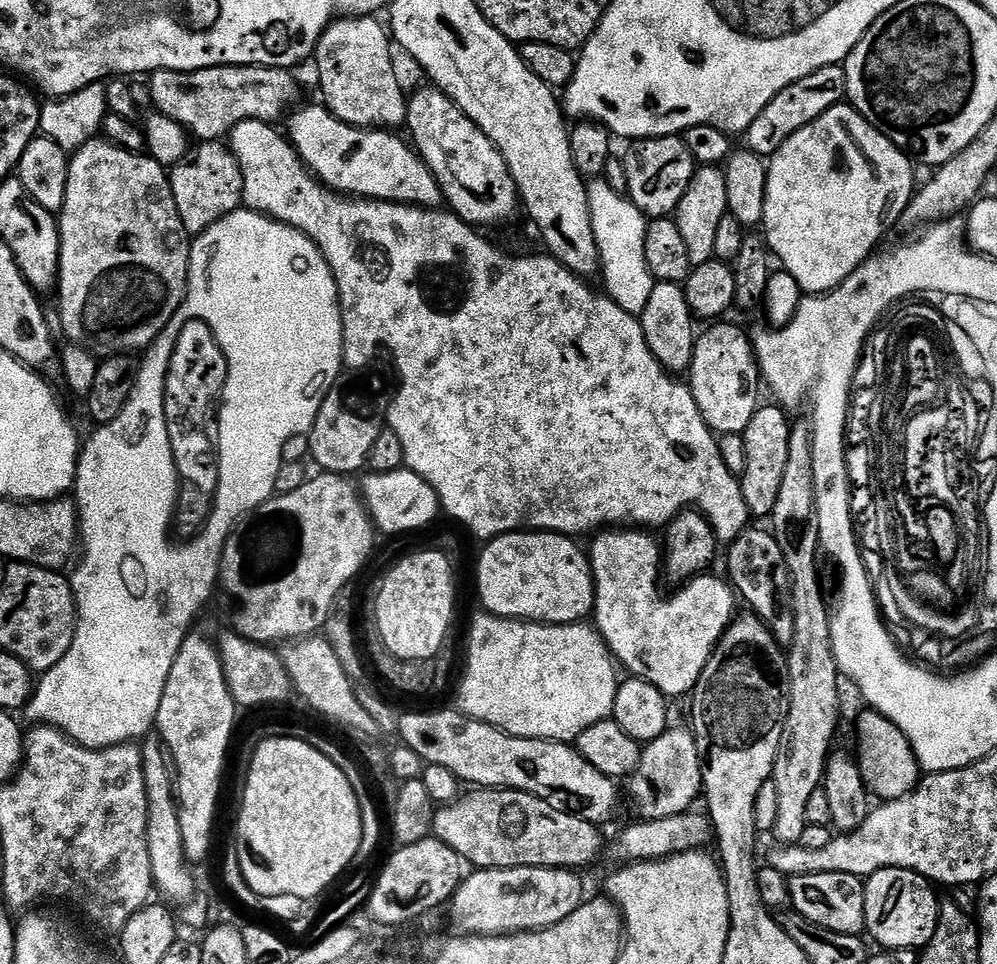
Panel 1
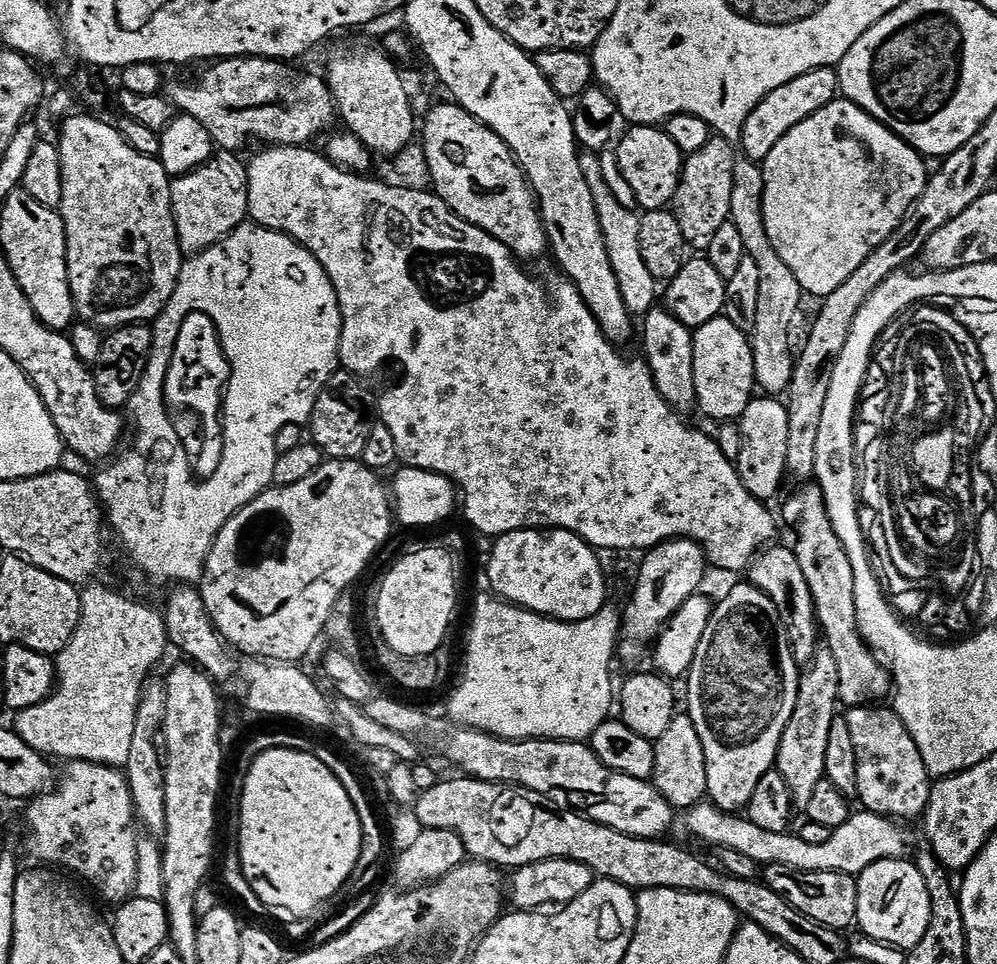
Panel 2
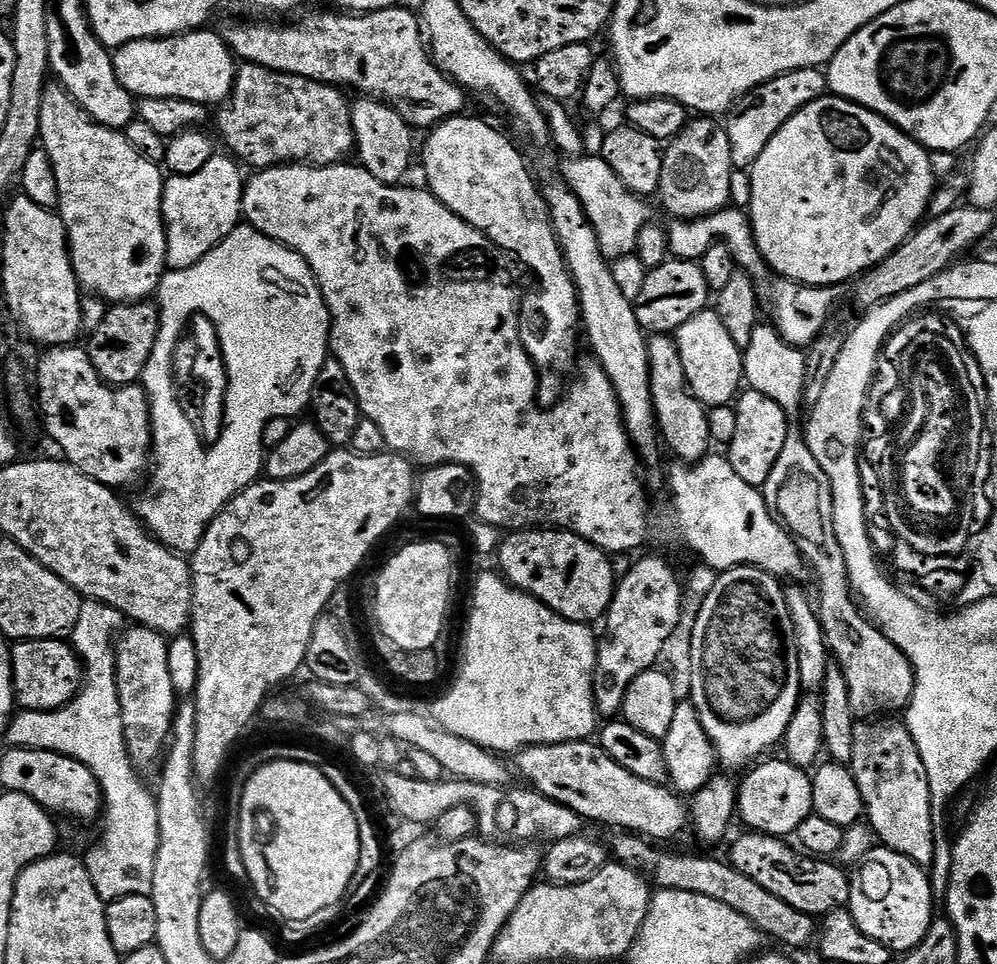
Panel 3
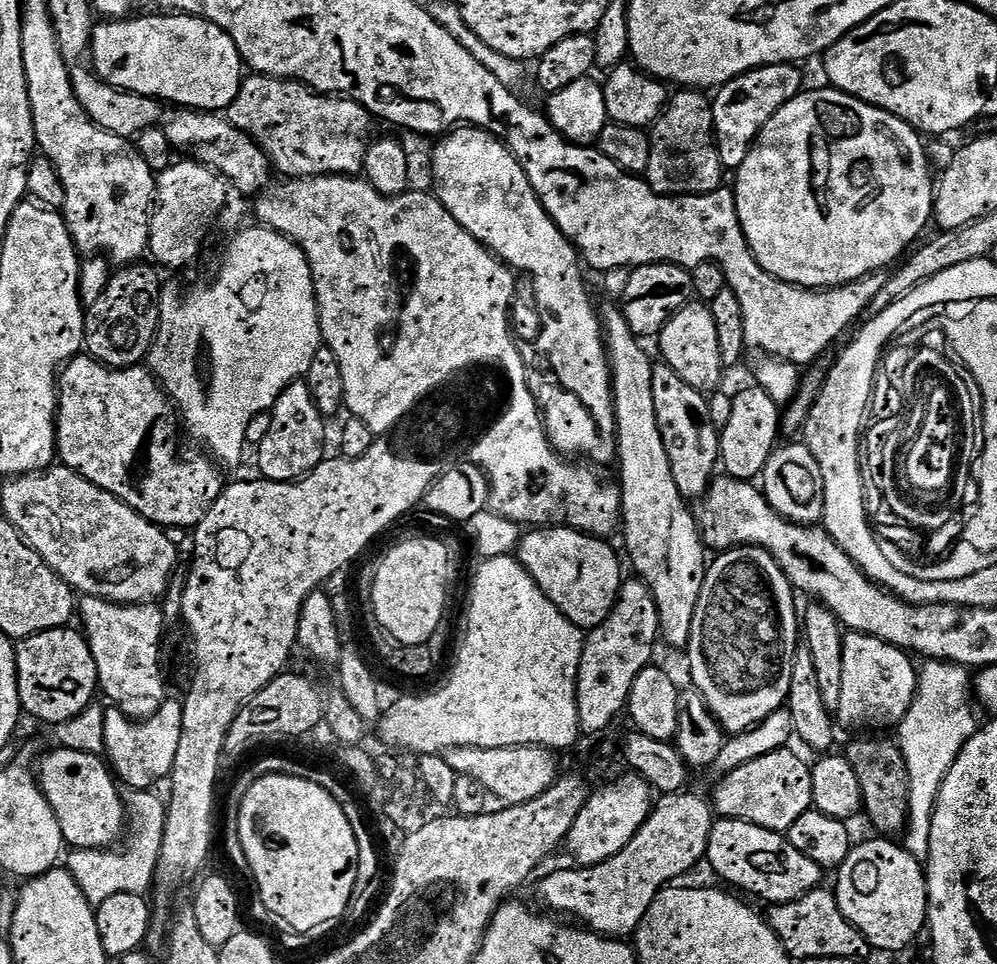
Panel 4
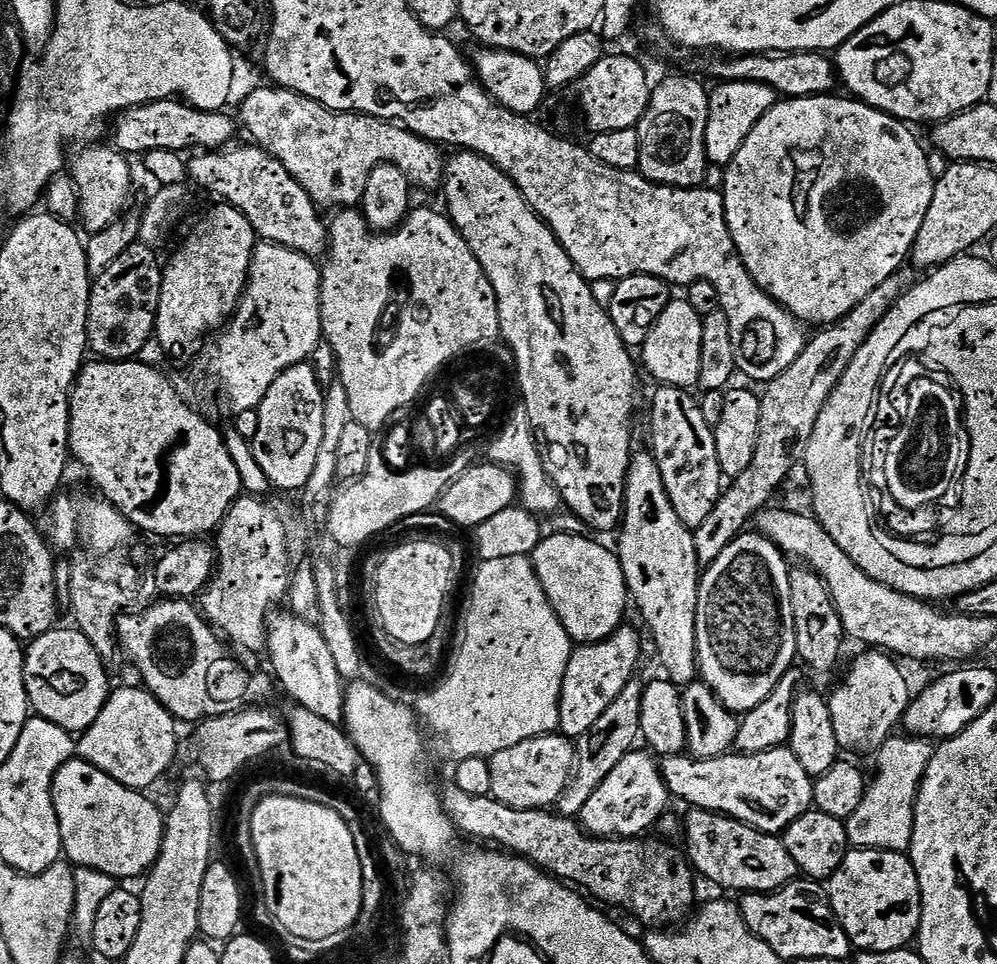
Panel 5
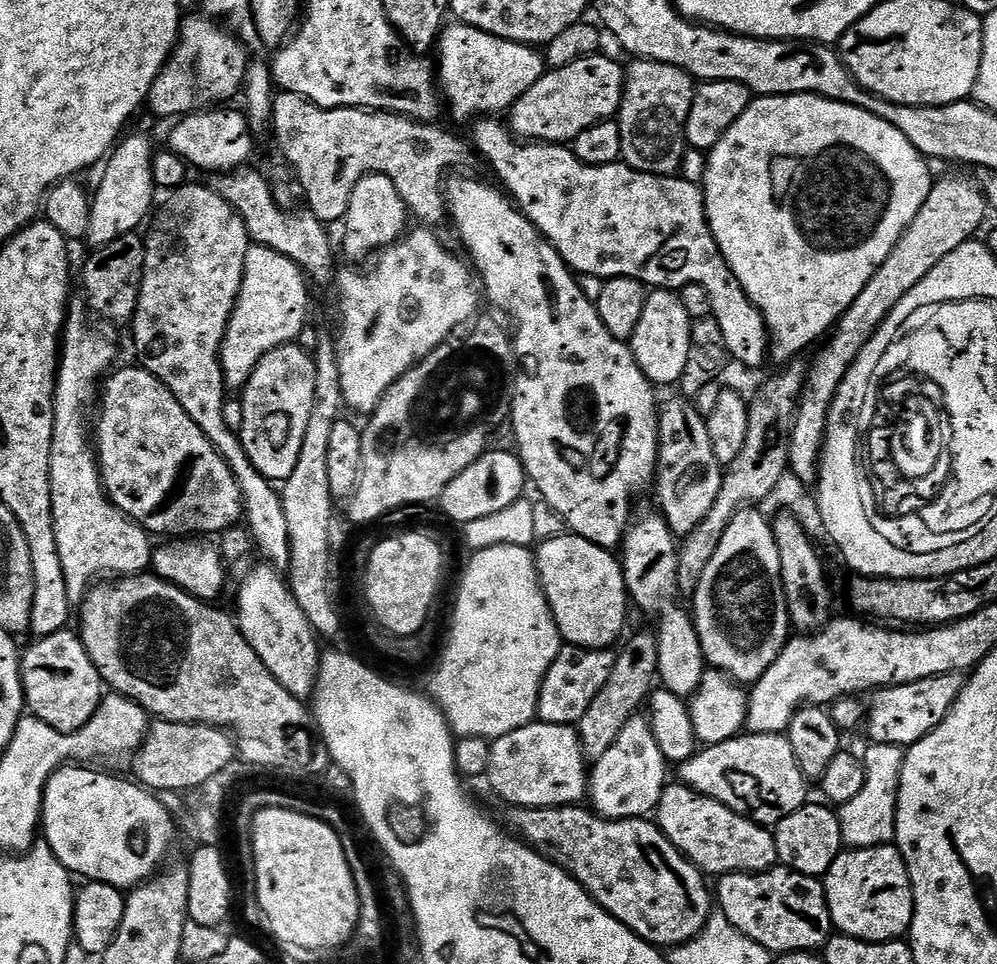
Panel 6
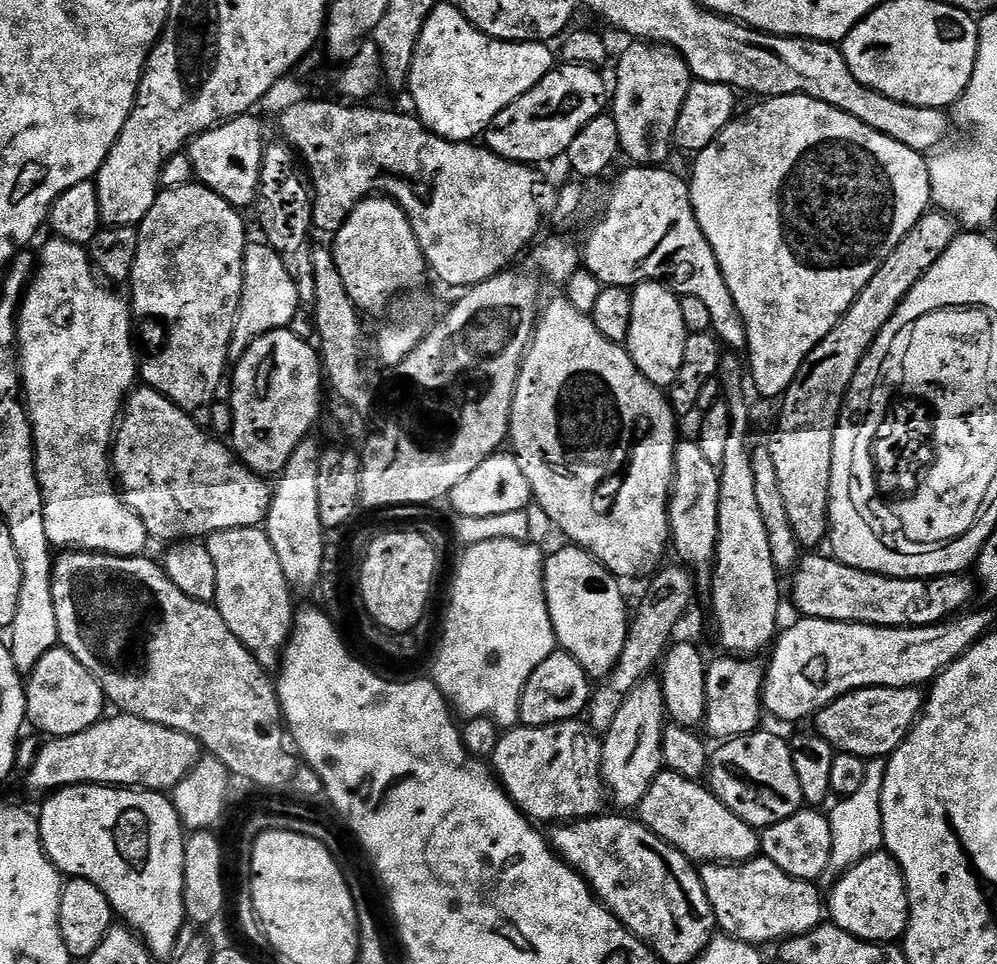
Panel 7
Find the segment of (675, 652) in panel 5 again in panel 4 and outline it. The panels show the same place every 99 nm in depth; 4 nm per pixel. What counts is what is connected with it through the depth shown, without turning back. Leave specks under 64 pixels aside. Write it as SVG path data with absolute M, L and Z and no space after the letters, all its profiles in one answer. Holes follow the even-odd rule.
M614 308L603 309L602 327L604 330L604 346L608 350L608 364L612 368L612 405L616 411L616 454L618 457L618 465L620 464L620 480L618 479L618 487L620 490L620 509L622 511L622 533L624 532L624 544L628 547L628 556L632 559L632 564L636 567L635 575L644 581L652 592L654 602L658 606L658 618L660 619L660 635L663 643L673 644L680 650L687 649L688 639L690 638L690 630L694 626L694 610L698 606L698 598L702 594L702 582L704 581L704 573L706 571L706 559L704 560L704 552L706 553L706 545L702 539L702 529L698 523L694 512L691 512L689 501L678 490L678 486L674 482L674 473L670 471L670 458L666 458L666 446L662 446L662 433L658 431L658 414L654 414L654 390L650 386L650 378L652 377L653 357L650 358L644 353L645 346L627 325L626 318L623 316L621 309Z

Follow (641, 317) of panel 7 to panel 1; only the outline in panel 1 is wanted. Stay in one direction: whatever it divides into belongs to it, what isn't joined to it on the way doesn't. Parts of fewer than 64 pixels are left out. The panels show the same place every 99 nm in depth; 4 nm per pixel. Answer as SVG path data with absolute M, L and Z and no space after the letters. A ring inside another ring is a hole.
M713 323L709 332L699 333L690 369L690 387L700 413L713 433L742 434L762 404L762 373L750 336L748 338L736 324L722 323Z

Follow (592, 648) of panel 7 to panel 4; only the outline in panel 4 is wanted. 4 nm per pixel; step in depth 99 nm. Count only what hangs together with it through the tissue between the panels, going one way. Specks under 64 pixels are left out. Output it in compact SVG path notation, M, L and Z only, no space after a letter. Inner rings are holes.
M540 526L523 533L518 559L567 620L582 630L591 630L608 617L620 594L620 560L608 543L607 539L589 536L574 528Z

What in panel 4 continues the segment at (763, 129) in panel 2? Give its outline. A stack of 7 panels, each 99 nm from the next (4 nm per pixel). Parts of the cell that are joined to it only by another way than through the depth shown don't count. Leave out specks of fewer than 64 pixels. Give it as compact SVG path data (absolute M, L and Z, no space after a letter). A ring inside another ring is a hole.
M771 64L765 68L756 68L724 84L715 93L712 117L718 154L725 170L740 168L766 122L770 122L770 118L774 118L774 114L778 114L786 102L800 95L805 84L804 76L798 69L796 64Z

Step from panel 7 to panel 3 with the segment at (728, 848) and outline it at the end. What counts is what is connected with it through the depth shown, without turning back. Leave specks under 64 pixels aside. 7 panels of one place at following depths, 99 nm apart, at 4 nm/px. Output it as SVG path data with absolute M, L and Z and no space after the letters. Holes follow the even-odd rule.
M744 835L748 836L740 836L733 842L730 863L739 872L746 874L746 878L754 878L758 886L782 898L782 902L790 902L794 910L802 910L813 918L823 918L847 905L850 898L850 876L839 863L828 858L801 854L791 843L788 845L788 842L775 836Z

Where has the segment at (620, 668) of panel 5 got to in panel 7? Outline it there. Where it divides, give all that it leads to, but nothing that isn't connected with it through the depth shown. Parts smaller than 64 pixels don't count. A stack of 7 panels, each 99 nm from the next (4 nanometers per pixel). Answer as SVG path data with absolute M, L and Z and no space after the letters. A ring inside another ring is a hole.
M557 650L530 674L530 682L522 690L520 703L520 724L525 728L541 728L557 724L563 720L577 719L587 709L588 701L592 699L593 681L582 670L576 659L563 650Z

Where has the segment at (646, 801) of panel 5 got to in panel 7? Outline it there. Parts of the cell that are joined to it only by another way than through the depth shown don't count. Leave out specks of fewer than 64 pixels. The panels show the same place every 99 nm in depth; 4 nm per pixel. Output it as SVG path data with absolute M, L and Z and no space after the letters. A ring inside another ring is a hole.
M656 678L646 679L636 685L626 702L622 702L618 718L614 718L610 730L602 736L604 782L611 803L613 800L620 807L617 809L639 809L642 798L646 798L646 790L650 790L654 778L662 771L662 734L665 727L664 689L661 681Z

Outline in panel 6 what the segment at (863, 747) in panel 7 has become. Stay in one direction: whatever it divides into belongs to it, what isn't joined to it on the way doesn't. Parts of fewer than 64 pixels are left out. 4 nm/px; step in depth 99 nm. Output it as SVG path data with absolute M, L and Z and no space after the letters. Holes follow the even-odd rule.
M956 674L889 687L881 695L885 696L867 713L866 728L868 724L868 732L877 745L891 744L893 748L907 750L930 735L947 718L960 697L961 687L961 677Z

